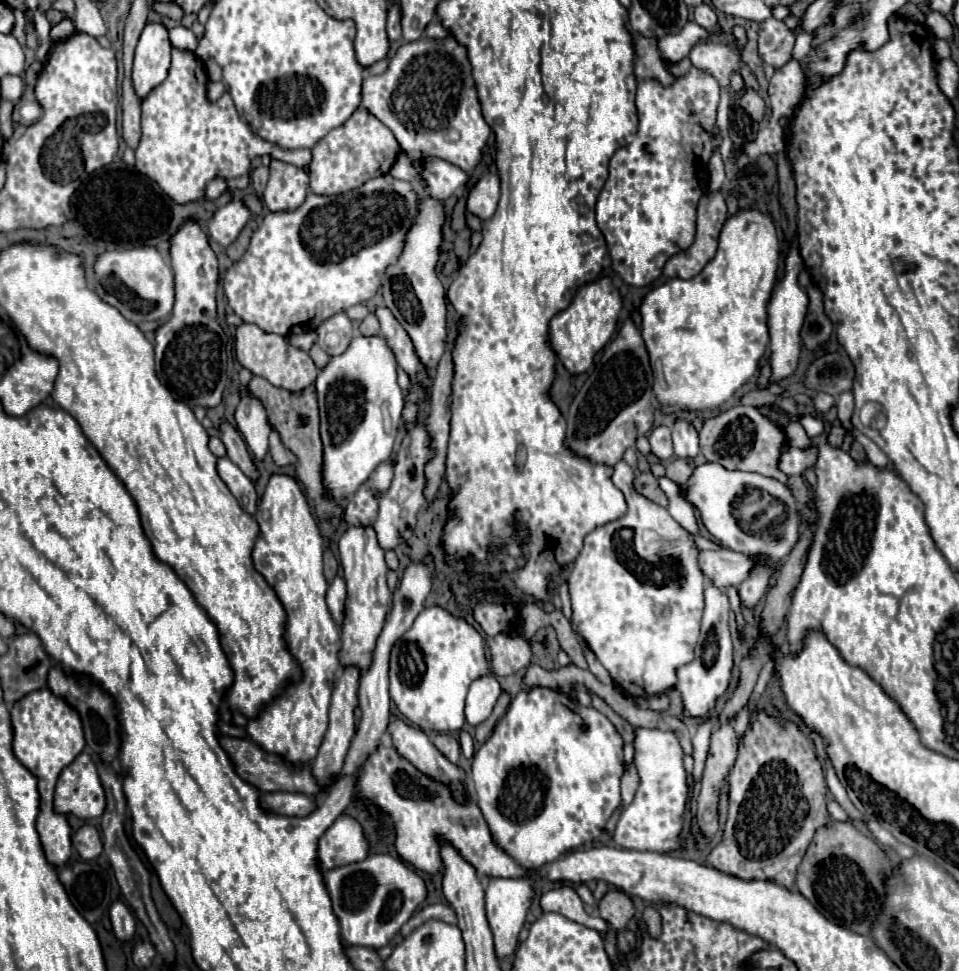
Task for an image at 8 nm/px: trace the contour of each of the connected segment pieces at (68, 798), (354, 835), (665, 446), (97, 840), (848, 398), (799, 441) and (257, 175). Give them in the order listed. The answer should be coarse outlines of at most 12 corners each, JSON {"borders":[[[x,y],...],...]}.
{"borders":[[[87,752],[55,788],[55,812],[99,818],[105,790]],[[343,814],[319,840],[319,868],[365,860],[361,824]],[[653,428],[651,452],[659,460],[673,458],[671,430]],[[85,824],[73,834],[73,846],[83,860],[103,850],[95,826]],[[853,394],[837,398],[837,416],[845,428],[851,426]],[[799,422],[785,428],[793,448],[807,446],[807,434]],[[259,166],[251,174],[257,196],[261,196],[267,180],[269,168]]]}

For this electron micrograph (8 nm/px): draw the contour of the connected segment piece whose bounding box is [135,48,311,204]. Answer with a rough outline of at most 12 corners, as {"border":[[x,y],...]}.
{"border":[[171,52],[141,108],[135,168],[177,204],[251,160],[307,168],[257,136],[207,68]]}

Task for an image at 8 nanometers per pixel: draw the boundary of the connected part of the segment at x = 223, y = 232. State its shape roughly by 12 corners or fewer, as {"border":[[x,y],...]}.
{"border":[[239,200],[207,222],[209,236],[227,248],[251,212]]}

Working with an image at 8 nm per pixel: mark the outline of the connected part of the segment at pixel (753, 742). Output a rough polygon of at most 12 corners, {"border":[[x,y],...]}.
{"border":[[759,712],[707,866],[793,890],[829,822],[807,736]]}

